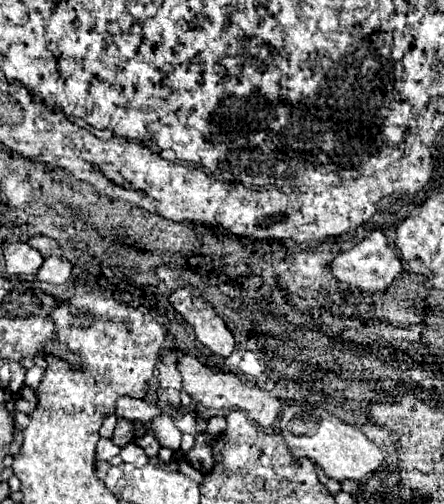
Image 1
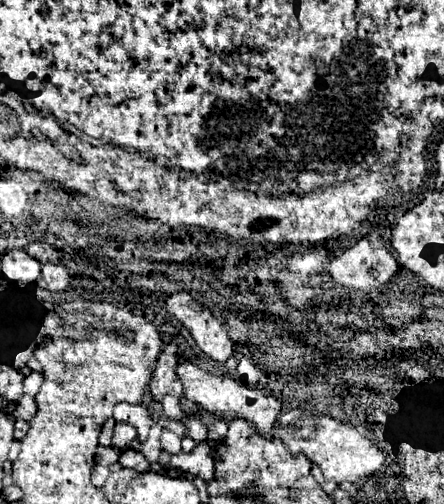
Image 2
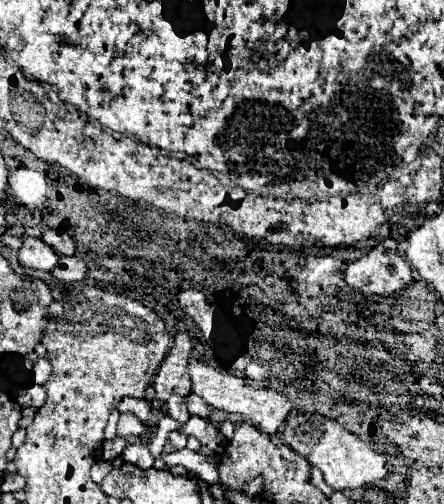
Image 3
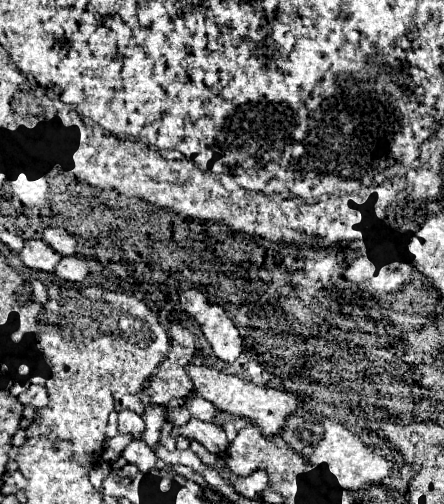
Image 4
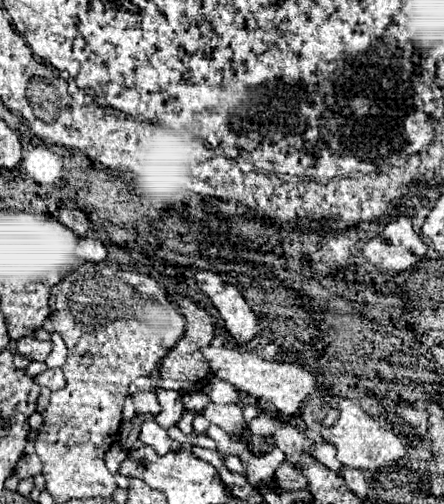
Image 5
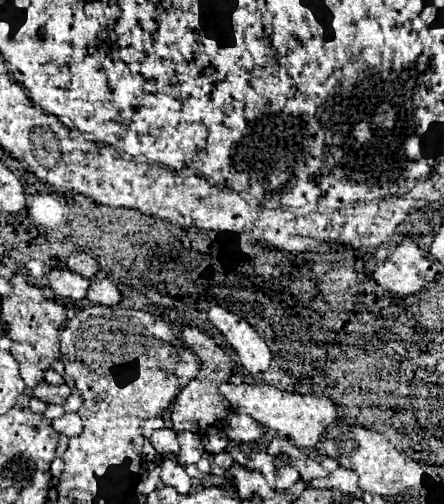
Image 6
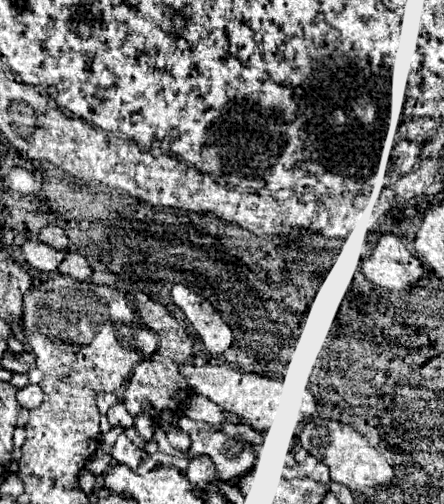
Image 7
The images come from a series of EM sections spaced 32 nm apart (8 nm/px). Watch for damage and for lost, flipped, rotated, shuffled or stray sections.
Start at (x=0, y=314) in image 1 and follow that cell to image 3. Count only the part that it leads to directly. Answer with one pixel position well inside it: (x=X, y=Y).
(x=16, y=307)

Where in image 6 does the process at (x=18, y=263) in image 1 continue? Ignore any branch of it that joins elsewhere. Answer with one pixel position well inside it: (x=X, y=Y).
(x=64, y=283)

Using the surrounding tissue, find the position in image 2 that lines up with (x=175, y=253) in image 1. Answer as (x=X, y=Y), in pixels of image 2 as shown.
(x=171, y=258)

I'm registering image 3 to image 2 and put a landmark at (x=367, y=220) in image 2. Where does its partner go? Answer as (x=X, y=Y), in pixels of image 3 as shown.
(x=384, y=229)

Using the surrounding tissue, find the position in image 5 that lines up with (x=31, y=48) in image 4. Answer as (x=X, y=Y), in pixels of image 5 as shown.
(x=45, y=30)

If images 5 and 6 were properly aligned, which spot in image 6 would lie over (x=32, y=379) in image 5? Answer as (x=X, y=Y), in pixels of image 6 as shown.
(x=49, y=425)

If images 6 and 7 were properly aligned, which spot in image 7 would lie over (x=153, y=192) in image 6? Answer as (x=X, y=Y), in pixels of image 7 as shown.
(x=125, y=168)

